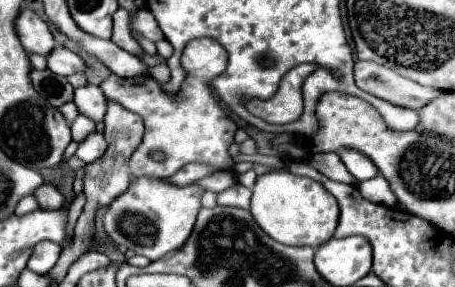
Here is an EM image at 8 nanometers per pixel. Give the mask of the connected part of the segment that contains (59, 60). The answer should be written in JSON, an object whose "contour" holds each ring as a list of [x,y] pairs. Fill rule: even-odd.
{"contour":[[[58,46],[50,52],[48,68],[58,76],[72,76],[72,74],[78,74],[78,72],[86,72],[84,60],[78,54],[74,54],[74,52],[70,52],[62,46]]]}

